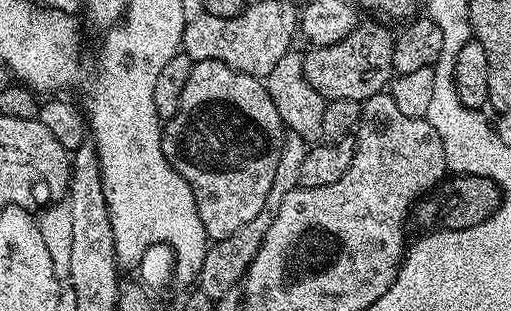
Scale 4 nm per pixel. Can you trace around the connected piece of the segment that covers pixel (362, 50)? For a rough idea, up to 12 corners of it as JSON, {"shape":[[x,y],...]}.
{"shape":[[363,19],[311,47],[304,78],[328,100],[365,102],[395,75],[395,33]]}

